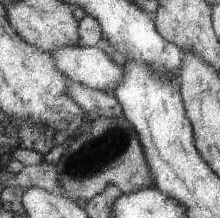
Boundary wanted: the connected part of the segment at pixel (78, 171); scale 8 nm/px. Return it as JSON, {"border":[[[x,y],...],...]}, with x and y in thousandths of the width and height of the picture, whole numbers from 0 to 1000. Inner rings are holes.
{"border":[[[568,532],[536,541],[418,541],[414,578],[305,674],[291,711],[255,757],[273,835],[295,853],[295,876],[305,881],[300,904],[327,917],[359,913],[373,922],[382,913],[391,927],[414,922],[509,849],[536,858],[559,890],[591,890],[632,867],[700,853],[705,807],[673,761],[636,628],[614,606],[609,573],[586,564]]]}

